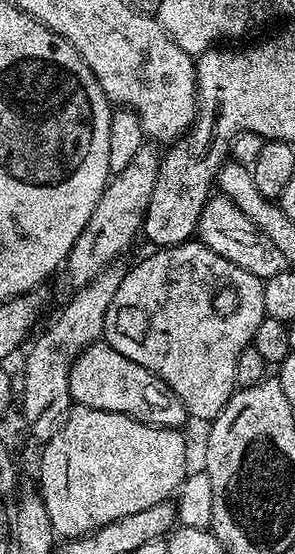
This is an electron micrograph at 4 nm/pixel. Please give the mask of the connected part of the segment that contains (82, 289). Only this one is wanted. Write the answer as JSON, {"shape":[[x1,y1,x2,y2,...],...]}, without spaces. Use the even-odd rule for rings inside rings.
{"shape":[[113,263,106,266,90,283,79,286,75,290,76,294,65,303,64,310,49,323,48,330,36,342,33,340,27,346,29,349,28,358,24,361,24,394,21,397,19,394,18,409,24,412,24,421,34,436,47,438,73,404,68,383,72,359,92,342,103,338,106,311,110,303,114,303,114,291,118,291,125,272,125,266]]}

